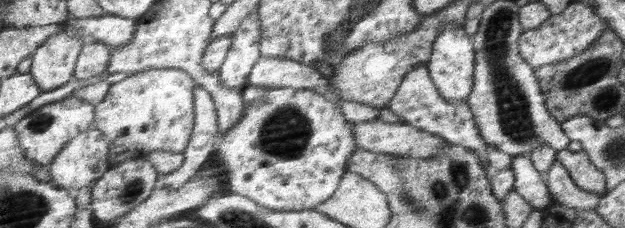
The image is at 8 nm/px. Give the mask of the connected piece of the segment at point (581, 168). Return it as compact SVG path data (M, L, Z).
M584 150L562 151L559 157L568 168L571 178L584 191L598 193L601 197L607 192L606 175L590 162L590 158Z

